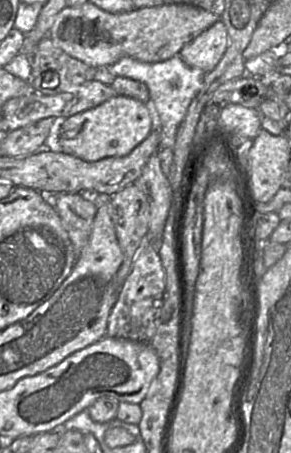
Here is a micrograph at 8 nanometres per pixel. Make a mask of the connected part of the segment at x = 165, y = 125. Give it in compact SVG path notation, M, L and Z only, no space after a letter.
M179 54L161 62L140 62L123 57L106 68L115 77L122 76L146 84L150 97L146 105L152 117L153 130L160 131L161 147L174 148L177 130L199 93L206 73L187 65Z

